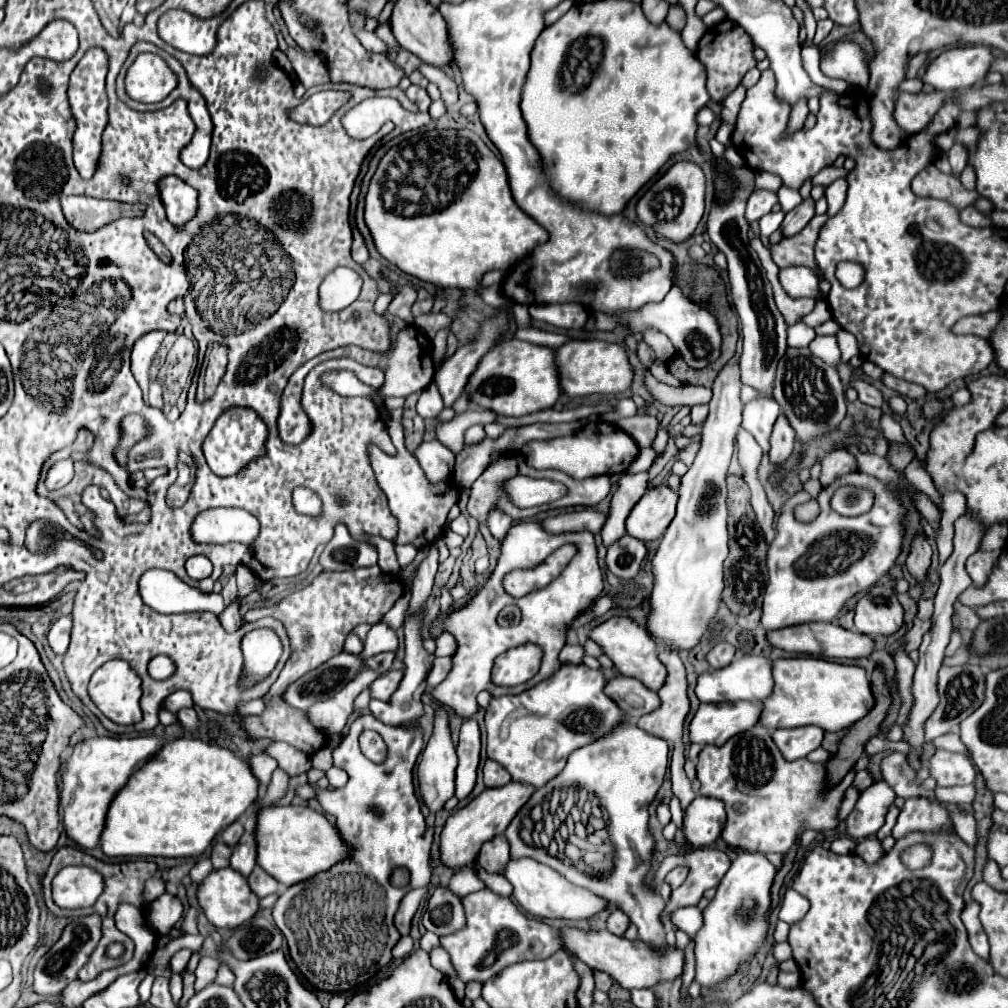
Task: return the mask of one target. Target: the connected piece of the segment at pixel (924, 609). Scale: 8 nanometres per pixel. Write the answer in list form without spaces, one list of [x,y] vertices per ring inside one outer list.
[[[920,599],[918,601],[918,619],[930,619],[934,613],[934,601],[932,599]]]

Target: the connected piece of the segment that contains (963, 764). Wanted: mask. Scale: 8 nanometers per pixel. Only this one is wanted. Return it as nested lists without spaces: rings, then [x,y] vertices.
[[[938,751],[930,761],[930,773],[940,787],[952,785],[970,785],[974,783],[978,771],[970,757],[950,751]]]

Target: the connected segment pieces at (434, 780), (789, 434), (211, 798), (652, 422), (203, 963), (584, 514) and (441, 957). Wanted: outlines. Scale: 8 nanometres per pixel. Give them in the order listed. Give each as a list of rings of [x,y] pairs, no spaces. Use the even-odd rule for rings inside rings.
[[[430,703],[436,709],[436,723],[434,723],[434,735],[430,737],[424,753],[422,753],[422,761],[418,765],[418,789],[420,789],[420,797],[424,801],[424,805],[436,813],[444,807],[444,803],[454,795],[454,769],[458,765],[458,757],[456,757],[456,749],[454,743],[450,739],[450,731],[448,731],[448,715],[444,709],[440,709],[436,703]]]
[[[780,413],[770,437],[770,461],[774,465],[784,463],[790,457],[792,449],[794,449],[794,429],[790,429],[790,423]]]
[[[196,737],[168,741],[158,753],[130,775],[130,781],[116,793],[106,813],[100,849],[108,857],[198,857],[212,843],[216,833],[234,823],[258,797],[258,781],[250,765],[230,749],[206,743]]]
[[[634,415],[634,417],[624,417],[622,421],[616,423],[622,431],[630,433],[630,437],[634,437],[638,447],[650,447],[656,431],[658,431],[658,419],[652,415]]]
[[[202,957],[200,959],[200,963],[198,963],[198,967],[196,967],[196,983],[194,983],[194,989],[196,991],[200,991],[200,989],[204,989],[208,983],[212,983],[214,981],[214,977],[216,977],[216,971],[218,971],[218,959],[214,959],[214,957]]]
[[[582,509],[582,511],[572,511],[572,513],[560,513],[556,517],[548,517],[540,521],[540,525],[548,533],[568,533],[568,531],[590,531],[590,533],[600,533],[602,525],[606,521],[604,513],[592,511],[592,509]]]
[[[434,947],[434,949],[430,951],[430,961],[432,961],[432,965],[434,965],[438,971],[442,971],[448,979],[456,979],[454,969],[452,969],[452,965],[450,965],[450,957],[448,957],[448,953],[446,953],[442,947]]]

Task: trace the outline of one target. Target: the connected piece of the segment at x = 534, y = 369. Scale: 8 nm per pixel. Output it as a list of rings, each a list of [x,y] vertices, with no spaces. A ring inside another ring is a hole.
[[[520,339],[500,341],[482,357],[476,371],[470,375],[470,381],[466,383],[466,393],[470,403],[482,409],[490,409],[496,415],[520,417],[548,409],[560,397],[554,351],[548,347],[530,345]]]

